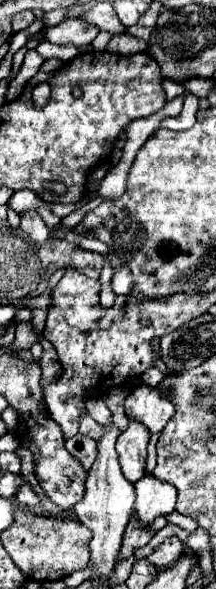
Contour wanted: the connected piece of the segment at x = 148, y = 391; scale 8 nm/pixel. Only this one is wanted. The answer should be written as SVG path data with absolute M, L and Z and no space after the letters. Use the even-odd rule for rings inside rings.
M146 384L134 388L128 394L124 408L126 416L130 420L140 420L140 424L144 424L150 434L160 434L168 420L174 416L174 404L164 398L158 388Z

